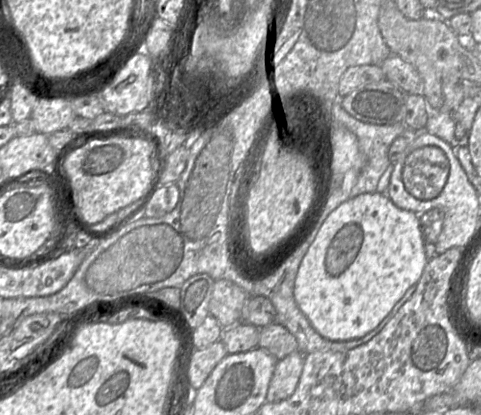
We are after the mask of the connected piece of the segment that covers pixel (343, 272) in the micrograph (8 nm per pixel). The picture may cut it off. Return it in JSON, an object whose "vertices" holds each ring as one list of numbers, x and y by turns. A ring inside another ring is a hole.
{"vertices":[[380,192,355,196,332,211,304,256,294,285,295,301,312,327,331,341,358,339,382,322,406,291,417,284,427,264,420,216,396,206]]}

